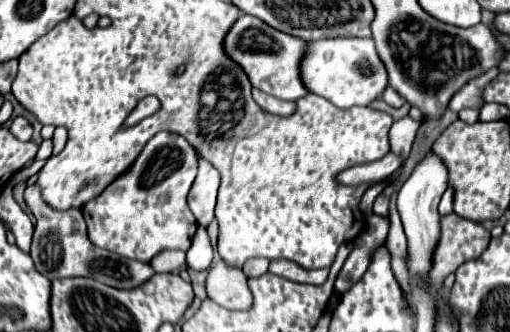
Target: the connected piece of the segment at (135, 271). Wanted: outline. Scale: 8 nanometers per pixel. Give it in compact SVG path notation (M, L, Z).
M29 185L25 189L25 201L37 219L35 235L33 235L33 243L31 243L31 257L35 261L35 267L39 269L39 273L49 277L51 281L65 279L65 277L91 277L91 279L101 281L111 287L131 289L131 287L139 287L141 283L151 279L151 275L155 273L149 263L139 263L139 261L121 257L117 253L111 253L107 249L95 247L87 237L87 229L85 229L81 211L79 209L67 209L67 211L51 209L47 203L43 203L37 185Z

